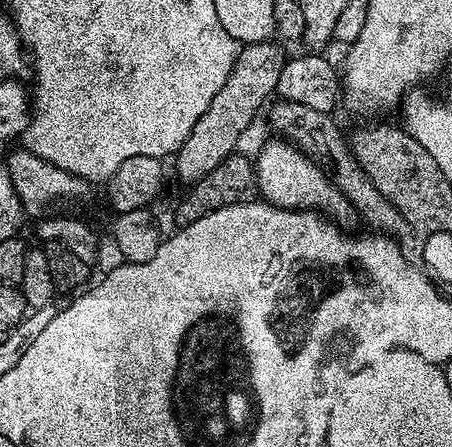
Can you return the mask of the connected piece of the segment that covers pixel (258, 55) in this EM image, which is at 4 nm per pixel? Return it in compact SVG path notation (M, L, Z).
M278 42L265 44L244 44L239 47L238 57L232 66L232 74L228 74L228 82L216 90L216 98L212 98L208 110L200 114L200 122L192 126L192 134L184 141L172 157L174 172L182 180L193 182L204 178L204 174L212 174L224 158L235 155L242 135L250 128L254 115L262 108L262 103L277 93L280 82L280 70L284 70L288 59L282 53L283 45Z

